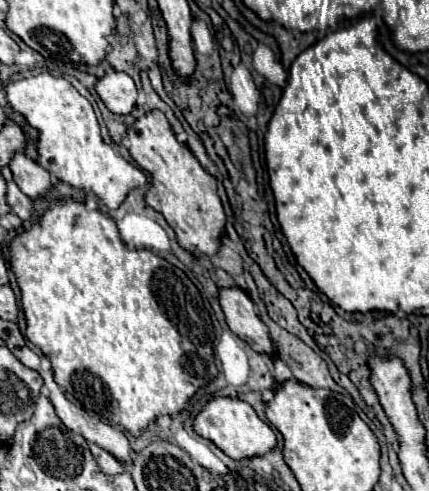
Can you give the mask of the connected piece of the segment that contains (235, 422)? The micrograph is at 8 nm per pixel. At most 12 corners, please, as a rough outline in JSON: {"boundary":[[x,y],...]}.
{"boundary":[[231,397],[211,399],[195,431],[231,459],[265,455],[275,431]]}

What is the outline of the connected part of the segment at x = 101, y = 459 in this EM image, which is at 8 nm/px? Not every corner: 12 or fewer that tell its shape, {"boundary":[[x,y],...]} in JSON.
{"boundary":[[89,445],[99,469],[105,475],[125,471],[113,455],[97,445]]}

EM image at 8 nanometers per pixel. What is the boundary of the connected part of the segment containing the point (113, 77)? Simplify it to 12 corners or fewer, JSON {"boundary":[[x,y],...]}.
{"boundary":[[111,71],[97,93],[111,113],[135,109],[137,87],[127,73]]}

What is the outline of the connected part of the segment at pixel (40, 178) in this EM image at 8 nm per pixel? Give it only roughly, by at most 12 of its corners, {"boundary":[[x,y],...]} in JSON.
{"boundary":[[17,153],[9,163],[15,183],[31,197],[51,191],[51,175]]}

